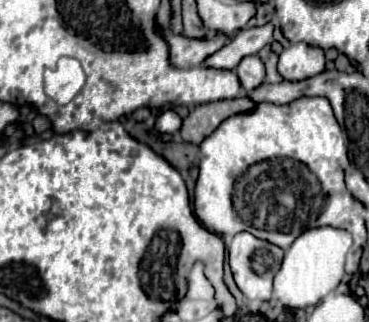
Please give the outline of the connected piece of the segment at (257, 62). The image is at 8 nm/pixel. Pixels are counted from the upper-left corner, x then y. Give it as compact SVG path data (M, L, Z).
M248 55L236 67L236 75L244 91L252 91L260 83L264 83L264 63L258 55Z

